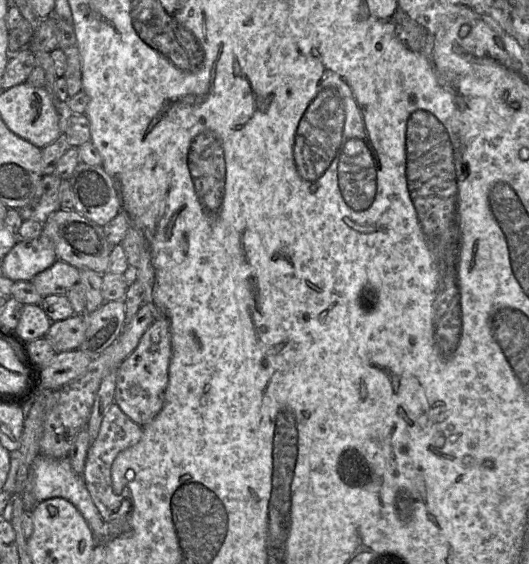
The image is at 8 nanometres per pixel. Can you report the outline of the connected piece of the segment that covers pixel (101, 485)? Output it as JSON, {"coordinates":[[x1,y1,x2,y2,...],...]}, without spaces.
{"coordinates":[[112,403,103,420,101,423,99,434,96,440,90,445,86,461,85,467,83,471,83,480,86,485,87,490,90,493,90,496,97,507,100,516,102,517,103,521,107,525,107,540,108,535,117,535,121,534,122,532,128,529,128,522,130,518,130,514,132,511,132,502,126,495,118,495,115,494,113,491,112,486,112,477,111,477,111,467,116,459,116,457,125,449,135,445,142,437,143,434,143,427,132,421,116,403]]}

